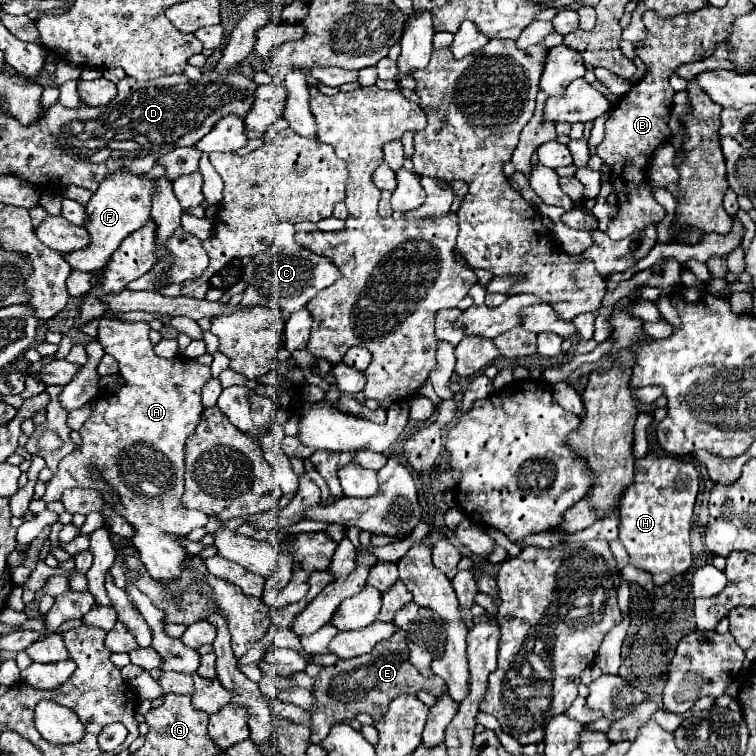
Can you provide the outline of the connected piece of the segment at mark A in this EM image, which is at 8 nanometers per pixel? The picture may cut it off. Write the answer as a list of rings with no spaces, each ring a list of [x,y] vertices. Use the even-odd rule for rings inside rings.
[[[111,312],[101,316],[97,340],[119,362],[119,374],[125,378],[125,384],[115,394],[97,396],[91,418],[79,430],[83,438],[81,448],[59,462],[59,470],[49,480],[43,500],[59,500],[67,488],[117,492],[121,498],[117,512],[135,526],[131,540],[141,554],[141,562],[153,580],[169,584],[181,578],[181,564],[187,554],[179,548],[175,536],[187,536],[195,526],[207,524],[207,516],[199,510],[187,510],[181,504],[181,496],[185,440],[201,420],[201,390],[211,380],[211,372],[189,358],[161,360],[155,356],[149,330],[147,322],[117,320]],[[89,466],[103,472],[103,482],[91,480]]]

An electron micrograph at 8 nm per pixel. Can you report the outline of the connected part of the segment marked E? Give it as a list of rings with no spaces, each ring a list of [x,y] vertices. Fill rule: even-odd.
[[[397,630],[389,640],[383,640],[373,648],[373,652],[365,656],[357,656],[351,660],[341,660],[335,666],[325,666],[315,678],[315,696],[317,706],[311,710],[313,726],[311,726],[311,742],[321,742],[333,724],[353,720],[355,714],[365,712],[375,722],[379,722],[389,708],[389,702],[401,694],[419,694],[429,692],[433,696],[441,696],[447,692],[445,680],[437,674],[423,676],[411,662],[407,652],[407,632]]]

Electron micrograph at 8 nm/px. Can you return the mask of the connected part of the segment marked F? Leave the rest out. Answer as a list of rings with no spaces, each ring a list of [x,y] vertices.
[[[119,168],[107,178],[101,180],[99,190],[93,194],[93,198],[87,204],[87,214],[89,214],[89,224],[85,226],[91,236],[91,244],[85,250],[77,250],[71,254],[65,254],[65,260],[73,270],[83,270],[83,272],[99,272],[107,266],[111,260],[111,254],[119,248],[119,244],[135,230],[143,228],[149,222],[149,212],[151,212],[151,200],[153,192],[157,190],[157,180],[155,178],[145,178],[137,176],[127,168]]]

